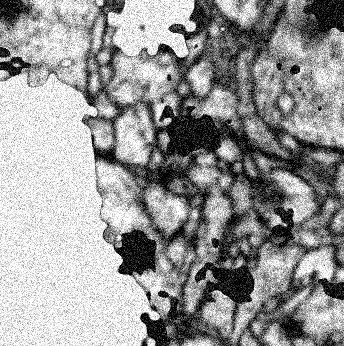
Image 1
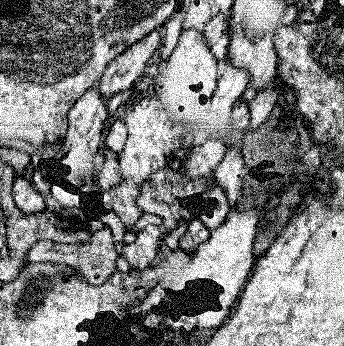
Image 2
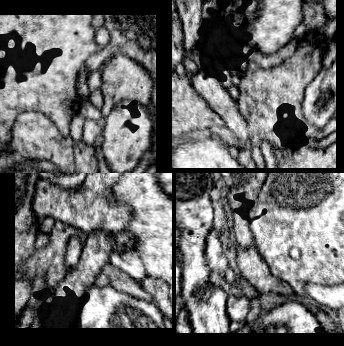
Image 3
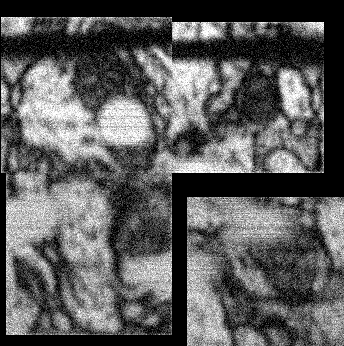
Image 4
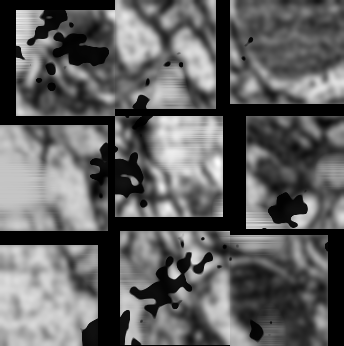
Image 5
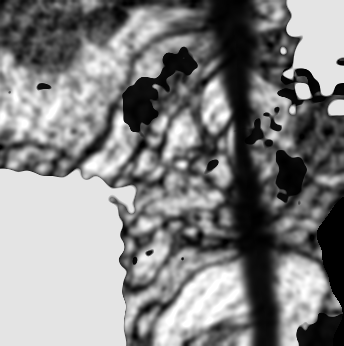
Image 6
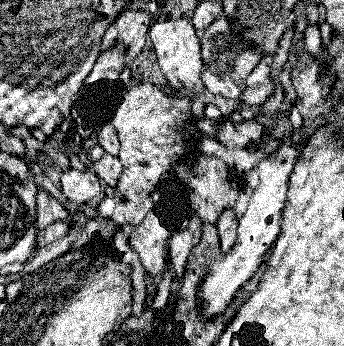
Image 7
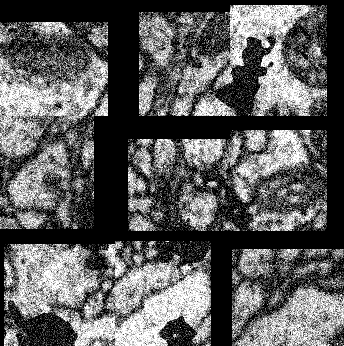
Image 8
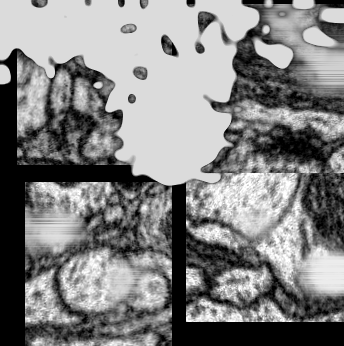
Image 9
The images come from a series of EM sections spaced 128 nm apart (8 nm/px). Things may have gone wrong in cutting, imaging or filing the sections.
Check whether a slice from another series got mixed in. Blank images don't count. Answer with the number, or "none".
9

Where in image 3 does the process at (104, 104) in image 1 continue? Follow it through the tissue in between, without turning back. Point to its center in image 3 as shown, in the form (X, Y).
(90, 130)

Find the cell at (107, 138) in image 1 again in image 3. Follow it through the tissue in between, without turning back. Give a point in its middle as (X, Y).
(92, 206)

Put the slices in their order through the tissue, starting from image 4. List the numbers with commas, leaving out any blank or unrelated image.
4, 5, 7, 2, 6, 8, 3, 1

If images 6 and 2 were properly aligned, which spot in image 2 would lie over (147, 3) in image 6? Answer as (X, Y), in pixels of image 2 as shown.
(138, 7)

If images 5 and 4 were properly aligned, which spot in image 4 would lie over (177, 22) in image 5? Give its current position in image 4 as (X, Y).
(37, 188)

